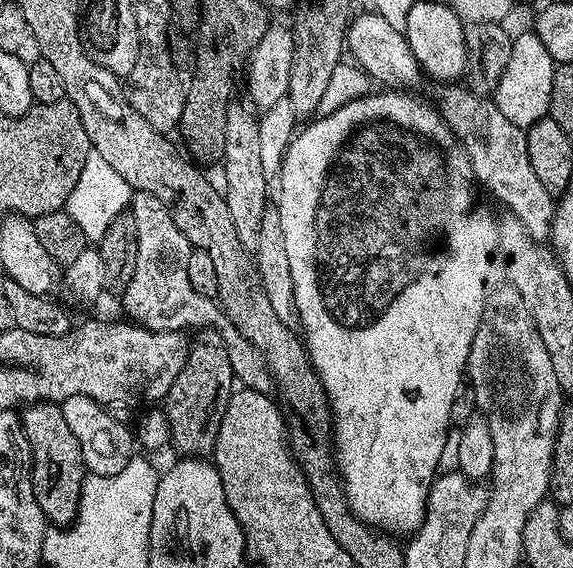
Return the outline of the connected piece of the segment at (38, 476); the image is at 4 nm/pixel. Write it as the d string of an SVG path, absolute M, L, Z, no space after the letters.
M33 402L22 411L23 431L31 445L31 483L33 496L44 518L55 528L66 528L79 514L81 488L85 467L81 456L81 444L69 428L58 402Z

